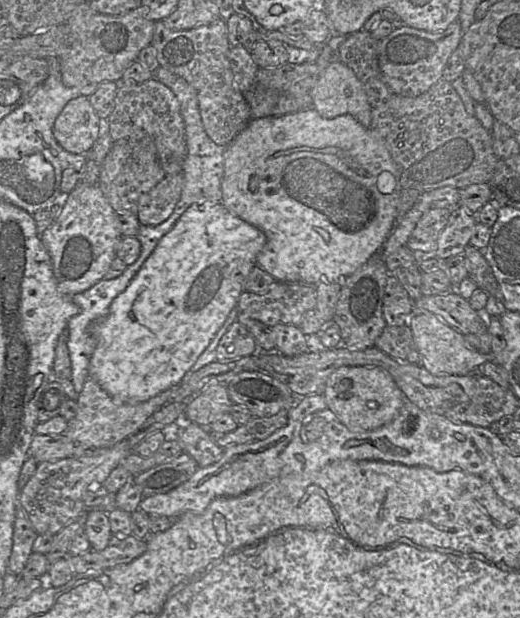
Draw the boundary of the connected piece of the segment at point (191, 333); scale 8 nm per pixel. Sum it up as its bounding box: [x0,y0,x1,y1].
[90,201,267,402]

